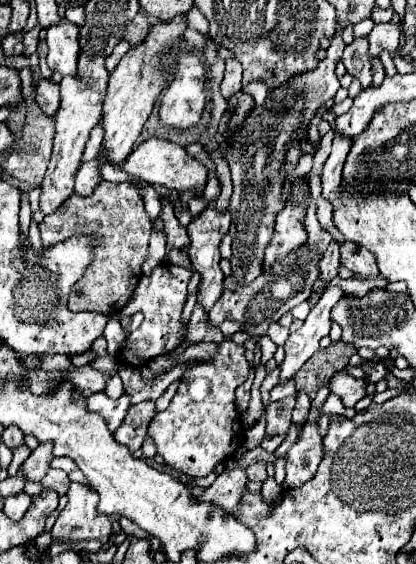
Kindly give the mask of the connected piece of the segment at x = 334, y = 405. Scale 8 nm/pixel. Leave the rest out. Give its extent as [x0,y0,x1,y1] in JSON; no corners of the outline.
[322,396,357,418]

